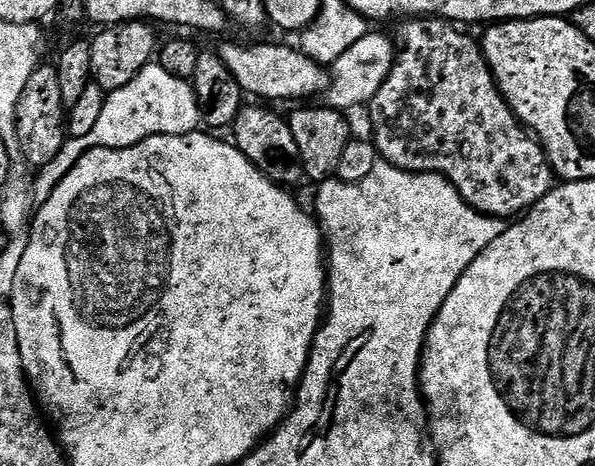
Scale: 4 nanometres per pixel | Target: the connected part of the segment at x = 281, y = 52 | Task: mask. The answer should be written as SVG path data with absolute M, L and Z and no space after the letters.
M227 41L223 46L218 46L217 52L225 63L225 67L229 67L229 71L233 71L233 79L237 79L244 94L251 96L252 93L255 96L252 98L275 103L271 101L295 101L298 97L315 97L318 93L320 96L327 92L328 70L298 48L290 49L287 45L238 45L235 41Z

